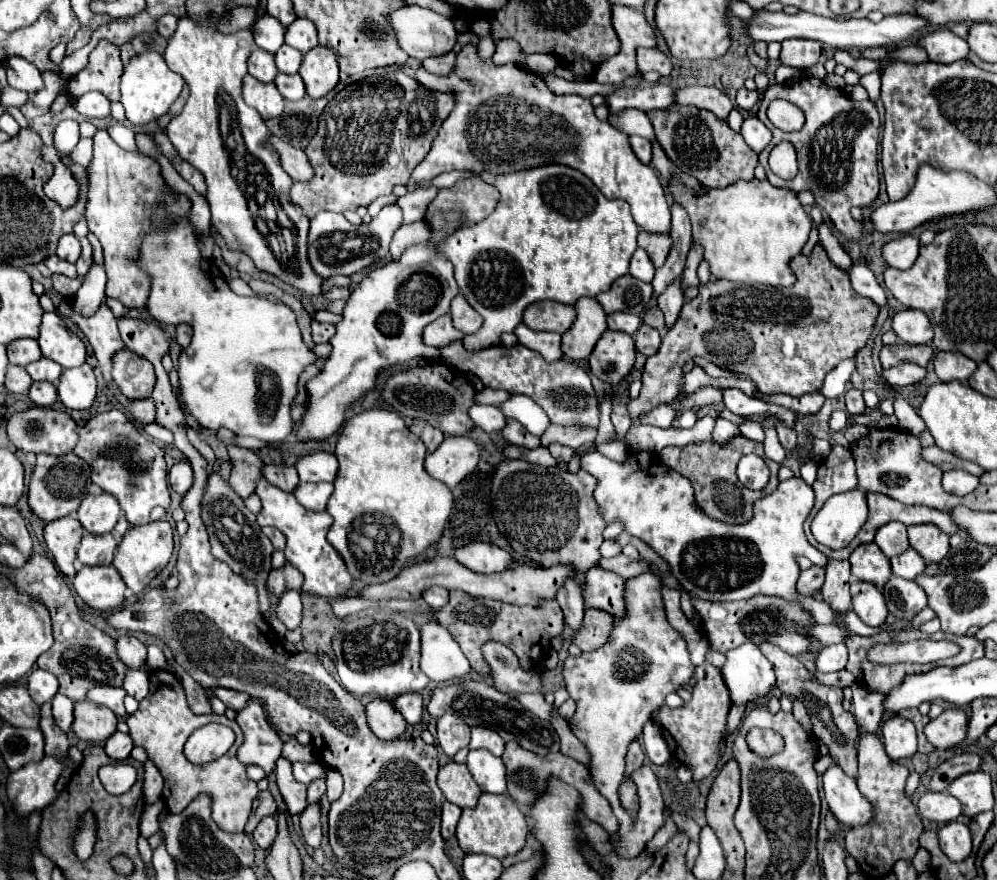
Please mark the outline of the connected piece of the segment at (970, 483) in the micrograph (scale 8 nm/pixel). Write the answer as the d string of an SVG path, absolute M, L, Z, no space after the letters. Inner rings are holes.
M947 471L943 473L943 489L955 495L967 495L979 485L979 479L967 471Z

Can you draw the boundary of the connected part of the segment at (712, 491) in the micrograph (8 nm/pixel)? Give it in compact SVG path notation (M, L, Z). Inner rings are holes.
M737 437L727 447L719 447L719 445L713 445L709 441L707 443L685 445L685 447L665 447L659 453L659 459L667 467L671 467L673 471L685 475L691 481L691 485L695 489L695 501L699 503L699 507L705 513L709 513L711 517L717 517L717 519L727 519L727 521L733 521L733 523L741 523L741 521L747 521L751 517L751 513L747 511L747 505L751 505L761 495L769 495L779 485L779 479L777 479L779 465L775 461L771 461L771 459L767 459L769 469L771 469L771 481L769 481L765 491L747 491L741 483L737 485L737 473L735 473L737 461L747 453L755 453L755 455L765 457L761 443L749 441L745 437Z

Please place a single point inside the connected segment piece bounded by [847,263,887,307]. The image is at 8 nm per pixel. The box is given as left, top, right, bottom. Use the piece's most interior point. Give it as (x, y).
(862, 278)

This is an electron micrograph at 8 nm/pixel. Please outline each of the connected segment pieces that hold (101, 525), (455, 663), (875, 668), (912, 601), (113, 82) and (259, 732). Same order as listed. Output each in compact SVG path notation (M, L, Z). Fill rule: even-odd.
M101 493L97 497L87 495L77 509L77 519L81 521L83 529L95 535L113 531L119 517L121 517L121 507L117 499L109 493Z
M433 621L421 625L421 669L435 683L461 683L471 673L461 647Z
M899 631L899 633L893 633L893 637L889 637L889 633L877 633L873 637L861 637L861 635L855 635L851 633L847 639L845 639L845 645L849 649L849 663L847 663L847 669L859 677L859 683L865 683L865 687L873 689L873 691L879 691L879 693L889 693L893 687L901 685L903 679L907 675L913 675L913 673L923 673L923 671L929 671L931 665L913 665L913 663L895 663L895 665L877 665L877 663L871 663L867 659L867 653L871 647L879 645L879 643L901 643L901 641L915 641L915 639L945 639L945 637L939 637L939 633L935 635L927 635L923 631Z
M891 577L883 589L887 609L897 619L913 619L919 611L927 607L925 591L915 583L901 577Z
M99 41L89 55L87 67L69 77L65 89L71 99L79 99L89 91L101 91L109 101L119 101L121 75L123 63L119 57L119 47L109 45L109 41Z
M251 701L237 713L237 725L241 727L245 739L239 747L239 761L243 765L257 765L267 775L273 771L277 757L281 757L283 741L267 725L263 709L251 709Z

